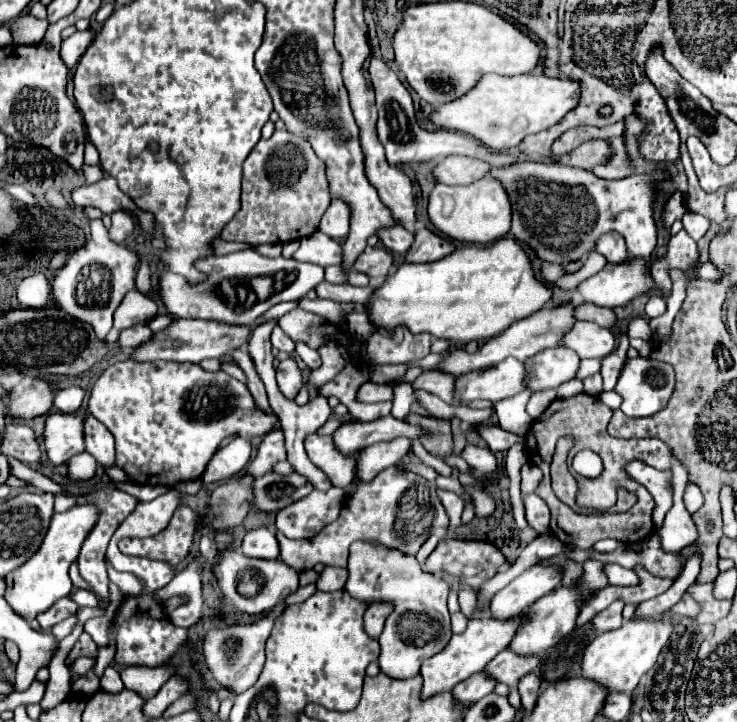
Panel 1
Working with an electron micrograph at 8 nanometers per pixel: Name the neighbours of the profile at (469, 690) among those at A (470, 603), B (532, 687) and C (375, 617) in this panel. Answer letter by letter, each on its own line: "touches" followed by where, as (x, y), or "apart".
A: apart
B: apart
C: apart

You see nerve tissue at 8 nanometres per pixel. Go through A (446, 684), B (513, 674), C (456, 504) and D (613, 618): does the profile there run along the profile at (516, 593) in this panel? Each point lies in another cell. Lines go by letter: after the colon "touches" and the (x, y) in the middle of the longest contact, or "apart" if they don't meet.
A: touches (499, 619)
B: apart
C: apart
D: apart

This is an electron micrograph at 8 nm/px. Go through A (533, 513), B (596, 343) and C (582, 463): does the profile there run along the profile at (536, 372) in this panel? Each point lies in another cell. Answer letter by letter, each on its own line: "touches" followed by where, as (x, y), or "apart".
A: apart
B: touches (571, 350)
C: apart

